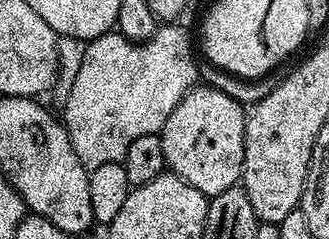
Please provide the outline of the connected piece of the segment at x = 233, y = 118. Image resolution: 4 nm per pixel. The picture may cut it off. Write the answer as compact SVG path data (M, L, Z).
M195 85L176 104L160 132L169 173L180 176L201 194L213 196L239 185L244 164L247 111L230 94L214 86Z

